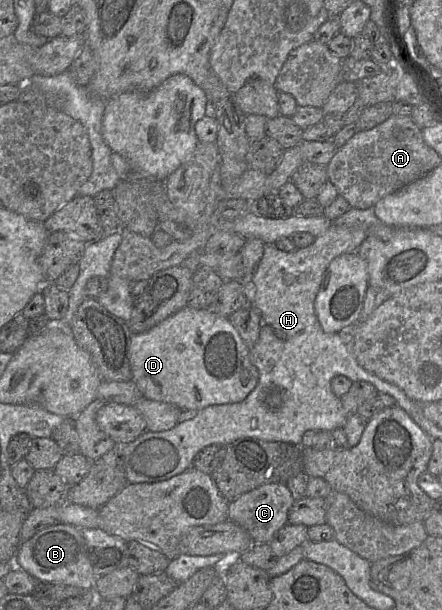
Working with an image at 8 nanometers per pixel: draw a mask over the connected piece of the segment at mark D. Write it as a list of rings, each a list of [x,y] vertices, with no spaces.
[[[186,306],[150,330],[143,333],[131,334],[129,360],[132,372],[132,381],[141,393],[141,397],[159,402],[167,402],[177,406],[181,410],[202,410],[212,405],[237,403],[243,401],[256,387],[258,382],[258,371],[251,362],[250,353],[251,347],[243,341],[228,318],[220,317],[209,309],[193,309]]]

